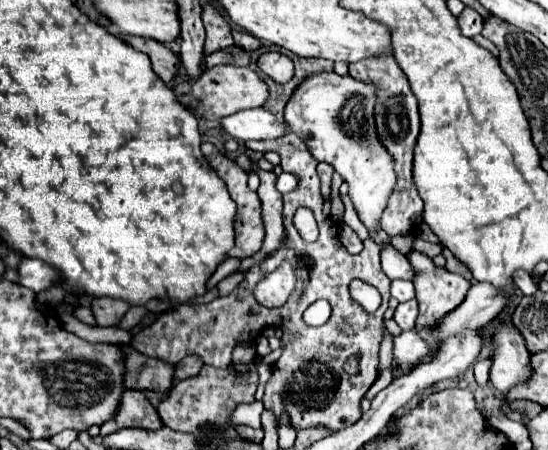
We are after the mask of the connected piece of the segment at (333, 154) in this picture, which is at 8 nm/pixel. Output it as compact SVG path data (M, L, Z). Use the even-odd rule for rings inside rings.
M314 73L308 75L302 85L298 85L292 93L292 99L284 107L284 119L288 127L298 133L310 153L318 161L330 163L336 173L342 175L342 179L348 183L350 199L358 211L360 221L366 225L368 231L376 231L378 217L382 215L382 209L386 207L386 201L390 197L390 189L394 187L394 163L390 153L382 149L376 129L374 129L374 85L362 85L362 81L354 81L350 75L340 77L336 73ZM362 97L362 111L364 111L364 123L360 125L360 135L346 133L342 125L340 111L346 105L348 99Z

